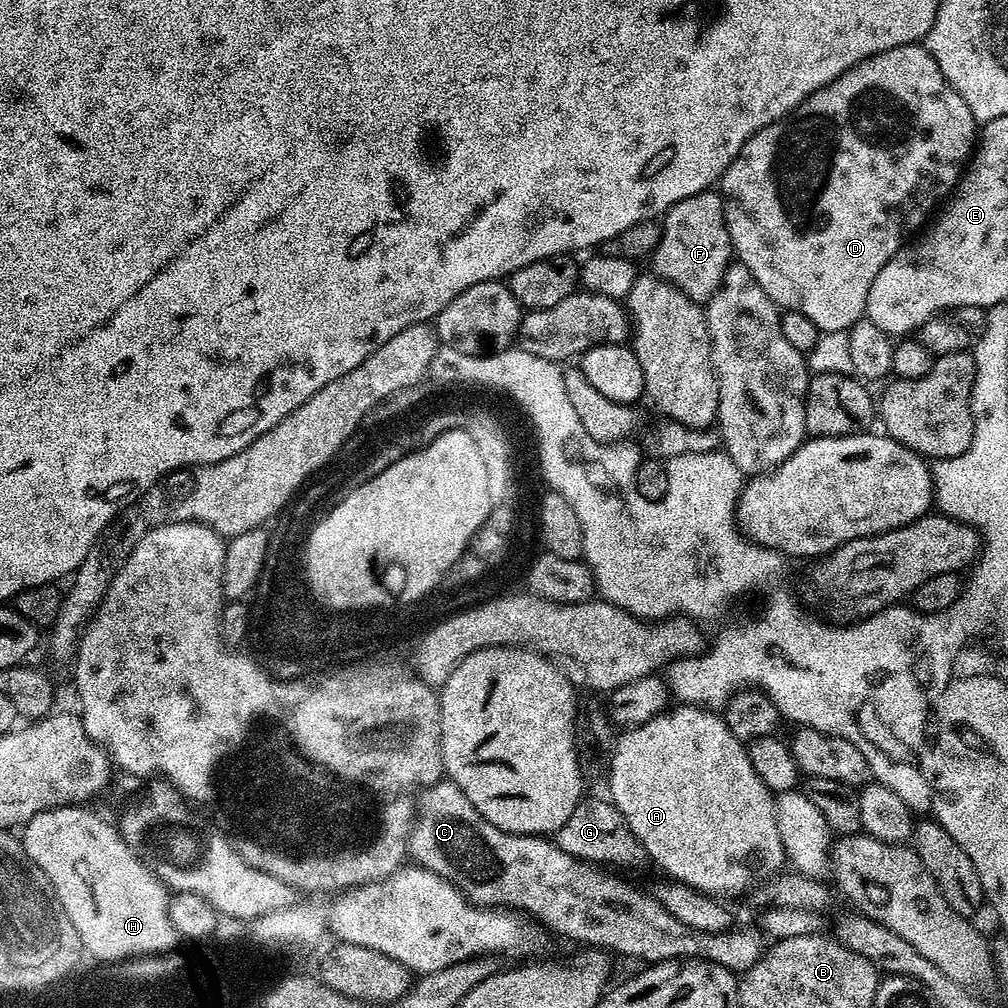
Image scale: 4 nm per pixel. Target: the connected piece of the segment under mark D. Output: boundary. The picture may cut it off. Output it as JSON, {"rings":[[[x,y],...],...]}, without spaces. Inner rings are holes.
{"rings":[[[923,43],[894,46],[894,50],[874,54],[846,70],[846,74],[842,74],[834,82],[818,89],[814,95],[808,96],[804,103],[789,112],[783,120],[758,130],[758,134],[751,136],[746,146],[742,146],[734,162],[730,162],[730,166],[718,181],[718,191],[724,198],[724,217],[732,239],[735,259],[754,274],[758,286],[766,290],[777,308],[806,314],[806,318],[810,318],[810,322],[814,322],[814,326],[818,326],[821,333],[847,332],[865,315],[866,294],[870,294],[870,286],[874,286],[878,270],[882,270],[882,266],[890,262],[898,249],[905,247],[904,235],[915,228],[923,229],[929,217],[937,211],[936,203],[940,199],[943,201],[960,183],[961,175],[977,144],[978,122],[974,114],[970,114],[970,106],[966,106],[954,86],[946,82],[942,70],[938,70],[938,62],[934,62]]]}

